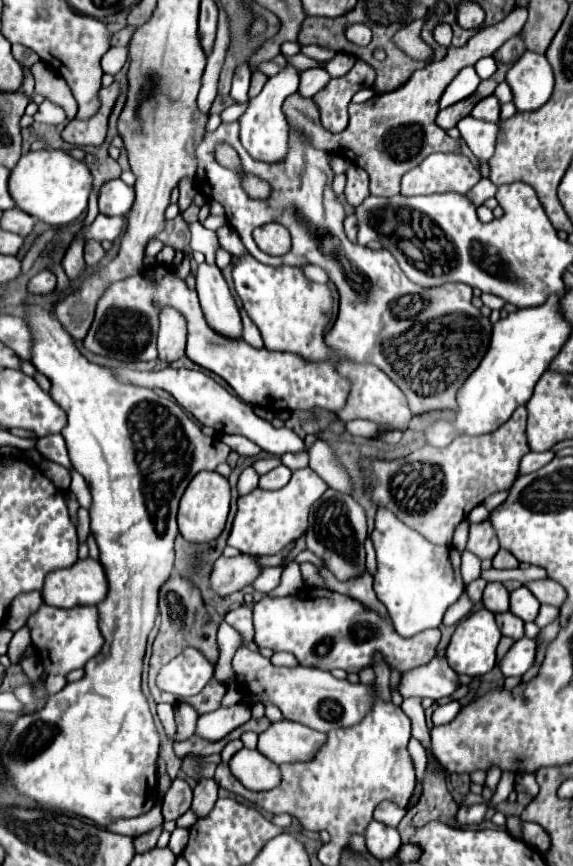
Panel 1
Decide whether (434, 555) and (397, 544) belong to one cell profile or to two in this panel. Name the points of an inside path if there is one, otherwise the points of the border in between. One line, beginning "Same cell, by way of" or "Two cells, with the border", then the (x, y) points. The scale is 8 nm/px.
Same cell, by way of (416, 545)

